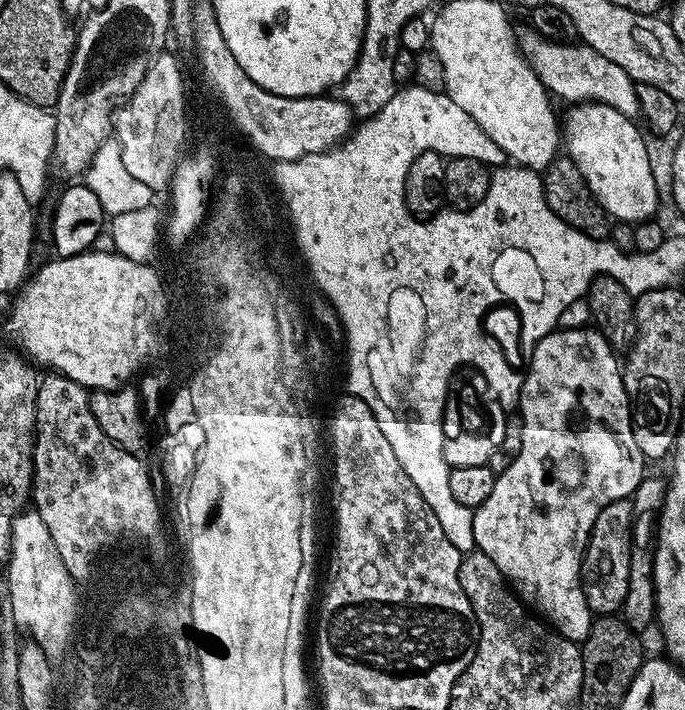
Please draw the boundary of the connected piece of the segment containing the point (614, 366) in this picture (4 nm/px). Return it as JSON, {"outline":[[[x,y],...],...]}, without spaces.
{"outline":[[[592,326],[553,330],[536,343],[534,354],[526,365],[524,388],[520,391],[520,403],[518,405],[518,414],[524,420],[522,450],[516,456],[511,457],[509,464],[512,465],[505,472],[501,471],[497,475],[496,485],[490,494],[490,498],[486,498],[486,502],[482,502],[482,506],[475,509],[472,514],[476,548],[484,552],[486,558],[490,558],[490,562],[494,562],[494,566],[498,566],[500,573],[504,575],[505,580],[510,582],[511,587],[515,589],[525,605],[531,606],[545,621],[555,625],[561,636],[577,642],[583,642],[590,634],[594,619],[580,585],[580,570],[586,560],[588,535],[592,533],[592,527],[598,518],[598,514],[602,514],[604,508],[610,506],[610,502],[629,499],[630,493],[642,483],[646,475],[645,458],[638,450],[638,442],[634,442],[632,409],[628,402],[628,392],[624,388],[622,364],[621,361],[616,361],[616,356],[617,353],[608,344],[608,339]]]}

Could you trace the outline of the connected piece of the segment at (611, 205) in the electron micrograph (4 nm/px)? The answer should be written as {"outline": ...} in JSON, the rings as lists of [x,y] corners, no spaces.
{"outline":[[[573,104],[567,110],[562,116],[562,144],[566,155],[582,170],[582,178],[586,178],[594,198],[613,221],[625,220],[628,226],[635,226],[641,220],[653,219],[660,204],[660,188],[652,173],[645,133],[636,129],[637,121],[605,104]]]}

